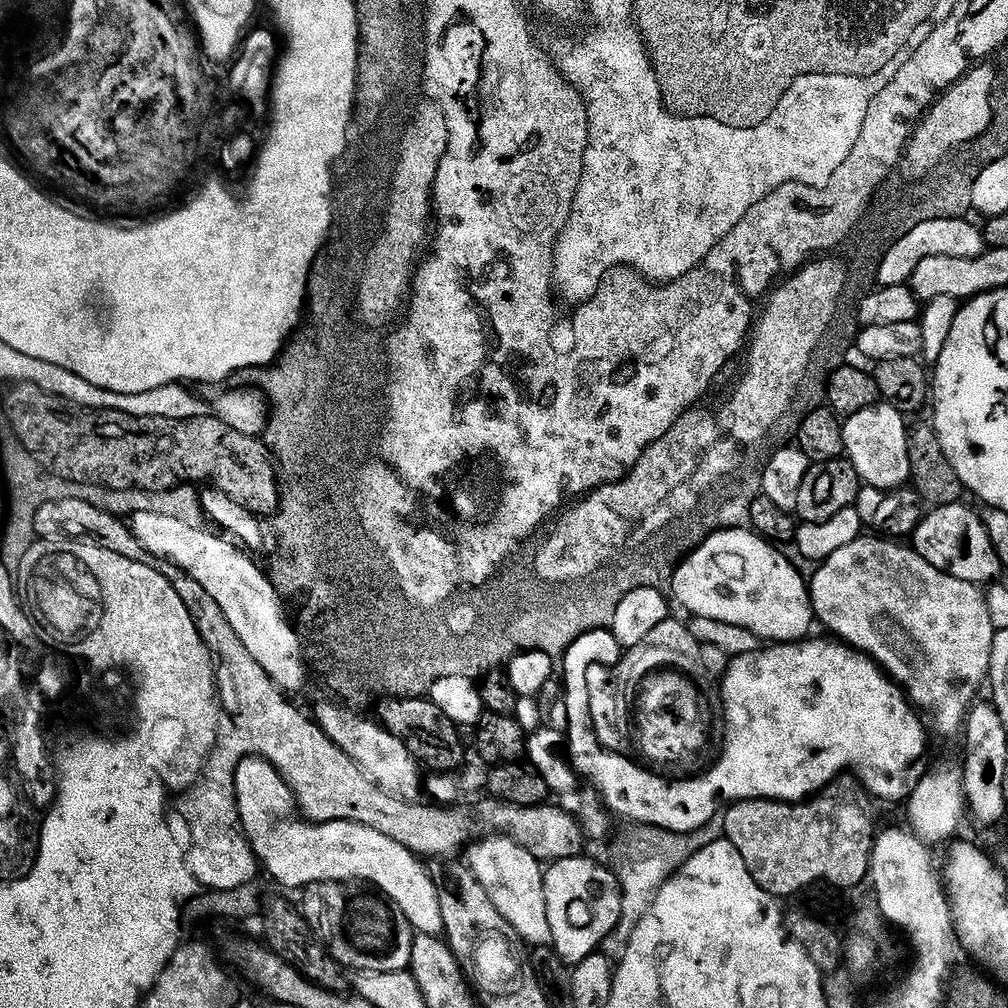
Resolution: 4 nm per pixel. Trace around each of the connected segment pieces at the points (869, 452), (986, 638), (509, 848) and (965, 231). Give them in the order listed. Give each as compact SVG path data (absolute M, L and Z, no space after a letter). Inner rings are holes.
M877 402L843 417L844 451L864 484L875 488L899 488L909 479L908 428L905 417L894 406Z
M861 534L854 538L854 542L846 542L846 546L834 550L834 554L830 554L815 567L817 570L813 574L812 580L810 576L810 595L815 619L819 623L821 620L832 631L829 633L833 637L843 640L845 644L851 644L853 648L859 648L865 656L875 660L887 675L891 676L901 688L906 690L909 701L921 713L927 714L929 712L932 715L932 724L936 727L938 735L952 736L955 732L957 735L963 729L966 713L970 707L970 701L973 699L973 697L971 698L972 688L978 687L980 683L983 685L988 675L994 627L990 618L990 610L987 608L985 593L975 584L966 582L962 578L954 578L948 572L930 566L930 562L926 562L926 558L919 556L916 549L907 543L897 542L895 539L885 538L880 534L868 535L872 536Z
M488 834L468 852L466 863L476 876L476 881L486 890L490 902L514 926L514 930L522 937L525 945L551 945L550 922L546 918L546 898L544 897L544 873L541 861L536 859L530 850L526 850L518 842L508 836Z
M934 218L925 222L918 222L908 228L904 236L899 236L890 247L881 253L877 261L875 279L882 286L907 283L913 274L915 266L927 256L949 256L950 258L974 258L985 250L984 233L979 227L971 224L971 219Z

